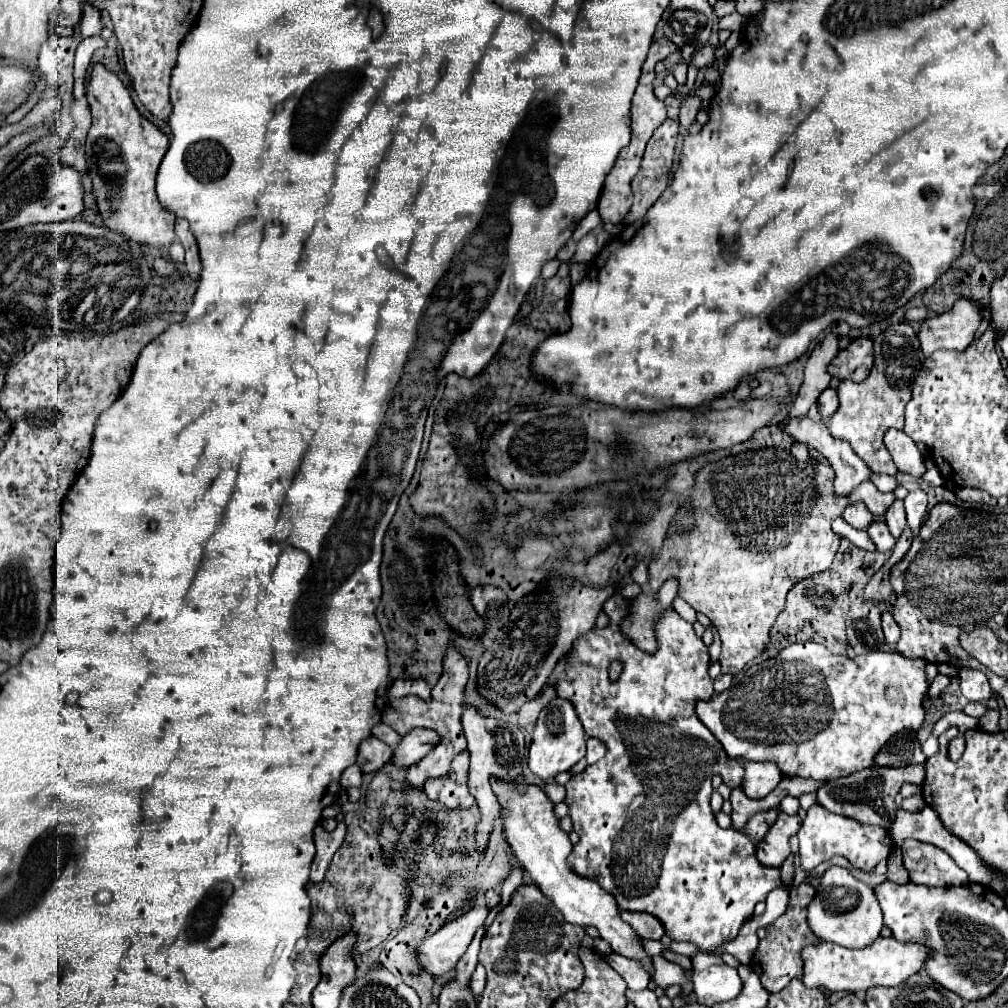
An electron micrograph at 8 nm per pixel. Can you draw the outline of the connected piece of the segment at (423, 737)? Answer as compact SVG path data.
M414 729L402 737L398 747L394 749L394 757L390 763L394 767L408 767L416 763L416 759L422 759L422 755L426 755L426 751L430 751L430 747L436 741L438 741L438 735L434 731Z

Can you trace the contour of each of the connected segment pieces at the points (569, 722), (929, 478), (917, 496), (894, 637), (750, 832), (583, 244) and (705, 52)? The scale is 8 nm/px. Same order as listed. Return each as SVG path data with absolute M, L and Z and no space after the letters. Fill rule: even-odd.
M556 697L548 707L542 709L538 717L532 743L530 743L528 767L542 781L550 781L558 773L570 771L584 755L586 755L586 733L582 729L582 723L574 715L574 707L570 707L570 703Z
M926 459L926 473L922 475L922 479L924 479L924 483L928 483L928 485L932 485L932 487L944 485L944 479L942 479L938 467L934 467L932 459Z
M914 489L906 495L904 499L906 505L906 515L908 515L908 525L912 527L914 533L918 533L926 513L928 513L928 495L924 489Z
M884 611L884 613L882 613L882 629L884 629L886 643L888 643L888 645L896 645L898 639L900 639L900 627L898 627L898 623L894 621L894 617L892 617L890 611Z
M768 809L768 811L760 811L748 821L744 827L744 834L747 835L752 842L760 843L766 835L766 831L774 825L778 817L778 809Z
M586 235L586 237L578 243L578 247L576 247L574 261L578 261L578 263L588 263L588 261L592 261L598 253L600 253L600 247L598 247L598 241L594 241L594 235Z
M704 45L698 49L698 53L692 57L690 65L696 65L696 67L706 67L708 63L714 61L714 53L716 53L716 47L714 45Z

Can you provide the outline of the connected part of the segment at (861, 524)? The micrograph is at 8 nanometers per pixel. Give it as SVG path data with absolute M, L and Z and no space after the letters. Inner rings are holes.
M852 503L852 505L848 505L848 507L844 509L842 517L844 517L852 527L856 527L856 529L860 529L860 531L866 531L868 525L872 523L872 519L874 519L874 517L870 515L870 511L866 511L866 505L864 505L864 503Z

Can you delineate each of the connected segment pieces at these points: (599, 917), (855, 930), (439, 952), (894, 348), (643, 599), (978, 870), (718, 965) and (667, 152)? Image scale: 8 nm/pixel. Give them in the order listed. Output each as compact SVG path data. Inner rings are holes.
M492 777L490 779L492 789L498 797L498 803L502 807L502 829L506 835L506 841L518 859L518 863L524 867L524 871L532 877L532 881L538 885L538 889L552 899L552 903L558 907L558 911L564 915L566 921L574 925L592 925L600 931L600 937L604 937L612 949L628 959L640 959L644 961L650 975L654 975L652 959L646 955L642 945L638 943L638 935L620 919L620 909L616 899L604 891L594 879L582 877L574 873L574 869L568 863L568 855L572 853L574 845L568 839L568 833L562 831L558 817L554 813L554 803L544 793L540 785L530 783L508 783L502 779Z
M836 865L824 871L820 885L816 887L816 895L810 901L806 911L808 911L808 917L806 917L808 925L816 933L816 937L850 949L866 947L880 935L880 929L884 927L882 911L874 895L874 887L870 887L864 881L858 881L848 869L842 869Z
M476 905L460 919L444 923L432 937L424 939L418 949L418 963L422 971L430 973L432 977L450 973L474 939L476 929L484 925L488 913L488 905Z
M894 323L886 331L882 331L874 339L874 367L870 375L860 381L840 381L838 385L838 399L840 407L830 417L828 429L836 439L844 439L850 443L854 453L866 461L870 471L896 475L896 465L882 443L882 435L890 427L902 429L904 423L904 407L910 401L912 383L918 375L918 367L922 365L922 351L918 337L910 323Z
M670 577L662 583L662 589L652 593L650 589L642 591L630 609L630 615L622 623L622 631L642 649L652 653L656 649L654 639L654 623L658 611L664 611L666 607L672 607L674 597L678 595L678 579Z
M928 805L918 811L918 813L908 813L908 811L902 811L898 809L898 815L896 815L896 821L894 821L894 827L890 827L890 835L894 839L896 845L902 845L906 839L918 839L918 841L924 841L924 843L930 843L930 845L936 845L940 849L944 849L956 863L960 869L964 869L970 877L970 881L974 883L982 883L982 885L990 885L996 875L990 871L990 867L986 867L982 863L982 859L978 859L978 855L974 855L974 851L970 851L970 847L966 843L962 843L962 839L958 839L956 835L952 835L950 831L946 831L936 815L934 809L930 809Z
M698 953L692 957L692 983L700 1005L732 1001L742 991L742 979L734 967L728 967L722 957Z
M666 119L650 137L644 159L640 163L640 171L636 173L636 177L632 179L633 205L626 215L623 223L631 225L642 219L646 215L646 211L652 207L652 203L660 197L660 193L666 189L668 185L668 175L670 175L670 167L674 161L674 149L676 149L676 139L678 139L678 121L674 119Z

